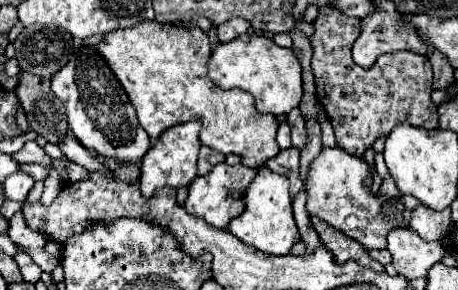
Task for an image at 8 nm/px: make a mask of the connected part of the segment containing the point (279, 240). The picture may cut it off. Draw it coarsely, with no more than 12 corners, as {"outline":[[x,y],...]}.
{"outline":[[260,166],[228,226],[274,256],[300,240],[286,176]]}

